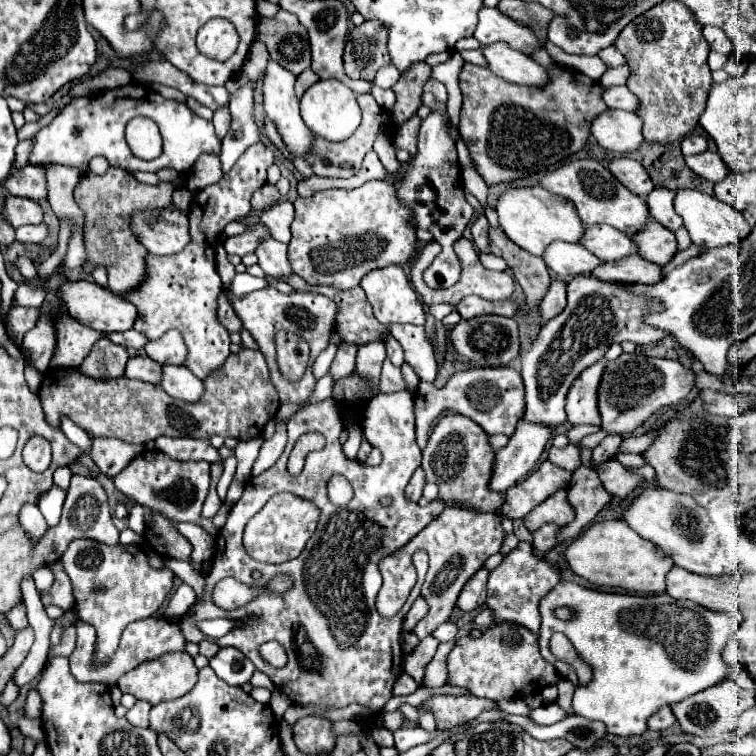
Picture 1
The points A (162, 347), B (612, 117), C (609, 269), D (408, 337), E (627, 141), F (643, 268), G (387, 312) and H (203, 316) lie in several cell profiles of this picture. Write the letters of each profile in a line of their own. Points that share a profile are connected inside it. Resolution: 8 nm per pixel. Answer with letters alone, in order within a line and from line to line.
A
B E
C F
D
G
H

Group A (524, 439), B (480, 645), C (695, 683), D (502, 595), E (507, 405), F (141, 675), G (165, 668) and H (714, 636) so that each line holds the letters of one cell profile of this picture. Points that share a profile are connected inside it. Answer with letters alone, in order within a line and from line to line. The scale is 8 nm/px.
A
B
C H
D
E
F G

